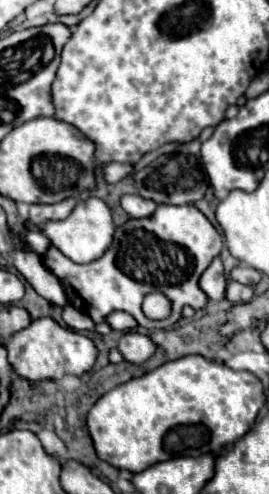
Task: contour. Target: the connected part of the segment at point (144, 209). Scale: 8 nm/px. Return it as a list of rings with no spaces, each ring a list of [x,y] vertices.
[[[132,194],[132,196],[122,196],[122,208],[132,216],[132,218],[146,218],[150,216],[154,210],[156,210],[156,202],[152,200],[146,200],[146,198],[140,198],[138,194]]]

